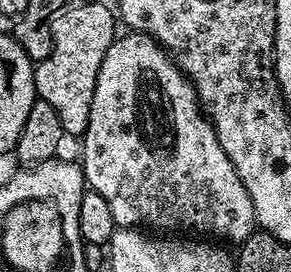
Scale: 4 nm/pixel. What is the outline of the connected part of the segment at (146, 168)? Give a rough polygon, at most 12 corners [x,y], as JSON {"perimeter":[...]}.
{"perimeter":[[114,38],[79,159],[118,228],[257,218],[197,90]]}

